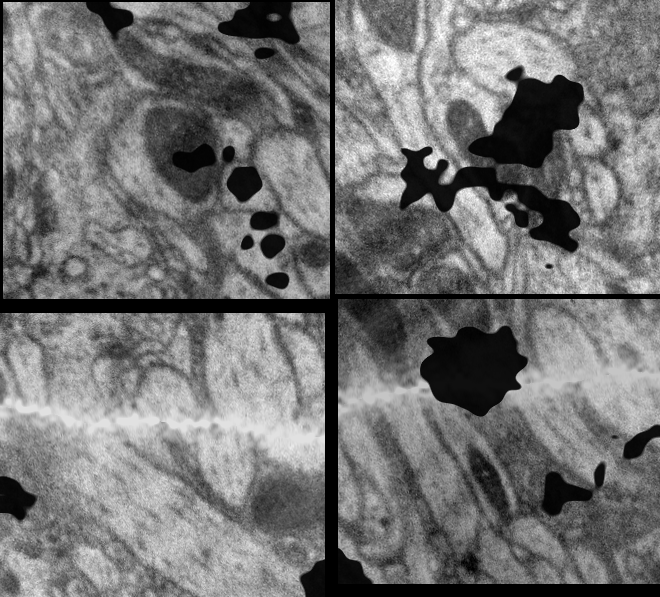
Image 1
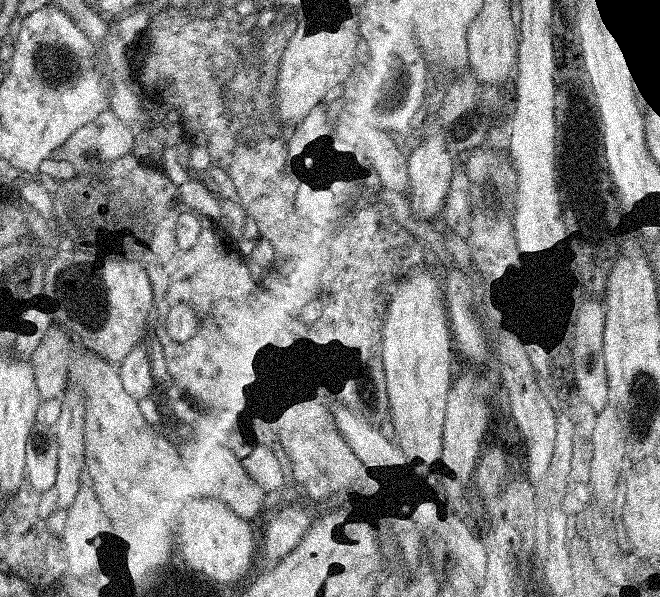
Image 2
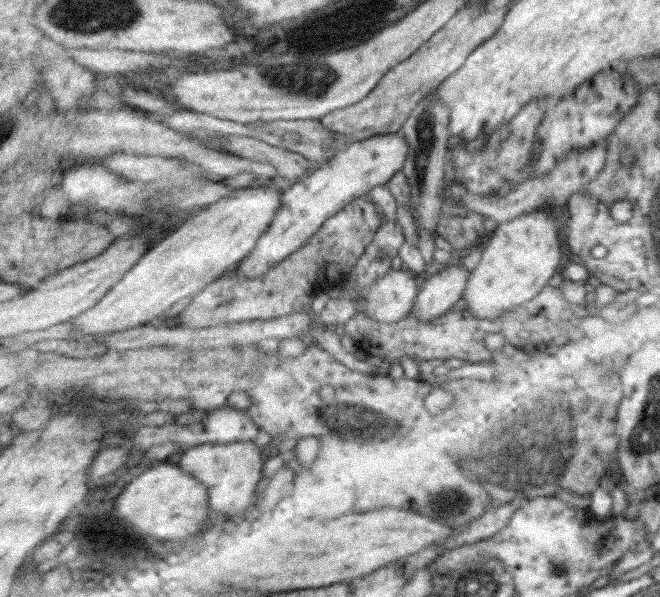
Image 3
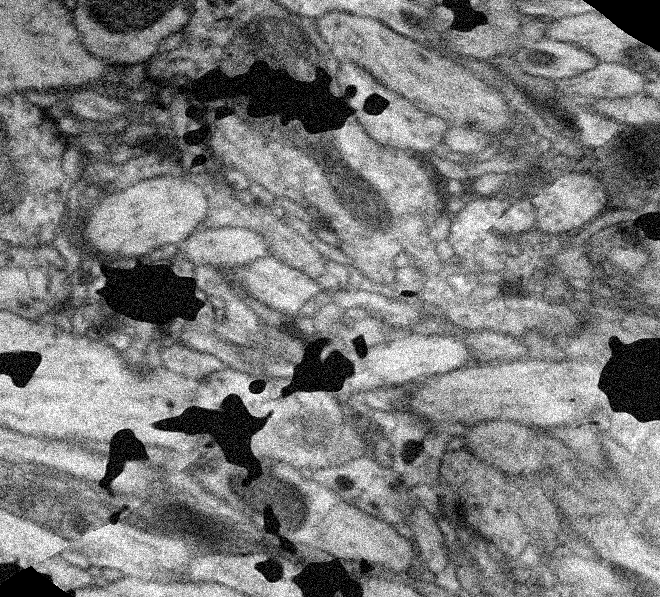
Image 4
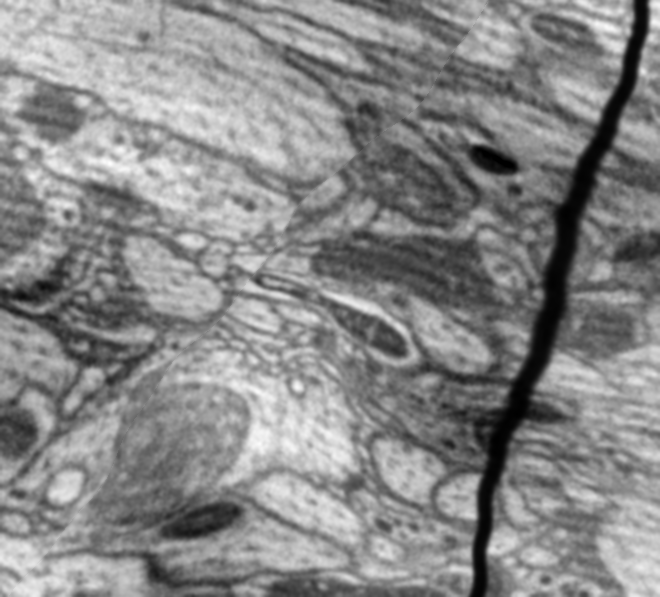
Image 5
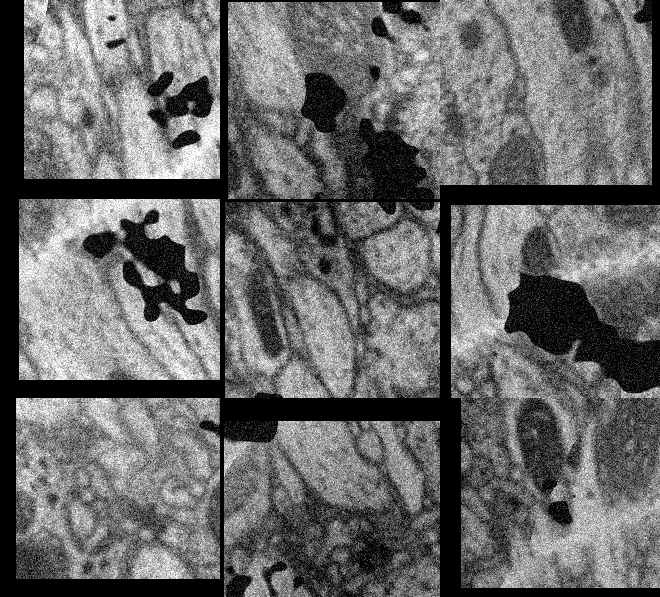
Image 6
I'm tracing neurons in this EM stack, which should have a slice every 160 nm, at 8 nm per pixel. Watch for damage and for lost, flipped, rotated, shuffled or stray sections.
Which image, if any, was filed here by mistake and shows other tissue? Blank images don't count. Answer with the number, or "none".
none

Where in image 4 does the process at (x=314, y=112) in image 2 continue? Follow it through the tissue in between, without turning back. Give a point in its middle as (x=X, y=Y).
(x=218, y=247)

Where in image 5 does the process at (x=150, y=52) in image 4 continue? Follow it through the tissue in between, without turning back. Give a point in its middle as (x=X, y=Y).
(x=5, y=443)

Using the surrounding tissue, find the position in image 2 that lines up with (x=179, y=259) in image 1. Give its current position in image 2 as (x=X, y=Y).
(x=150, y=362)

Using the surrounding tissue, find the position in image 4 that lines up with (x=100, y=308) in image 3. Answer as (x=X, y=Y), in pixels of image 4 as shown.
(x=514, y=410)

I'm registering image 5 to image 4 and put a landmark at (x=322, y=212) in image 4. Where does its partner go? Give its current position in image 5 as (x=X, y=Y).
(x=275, y=366)

